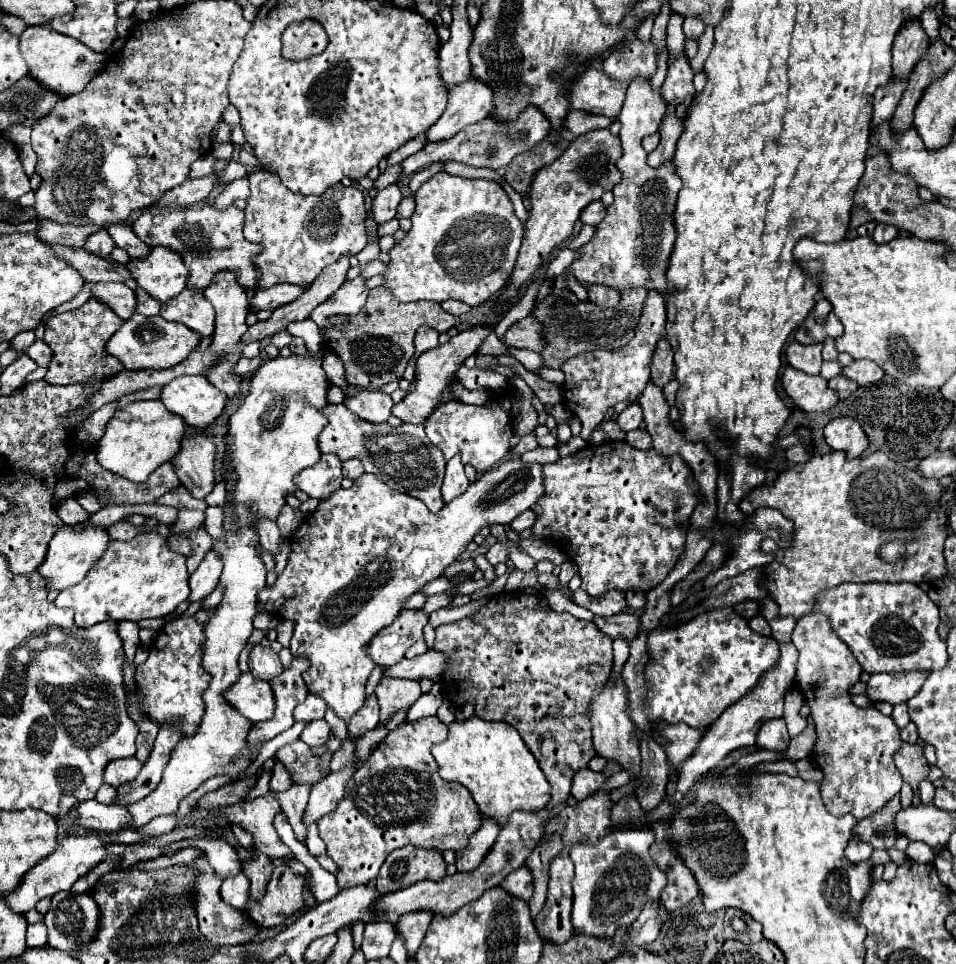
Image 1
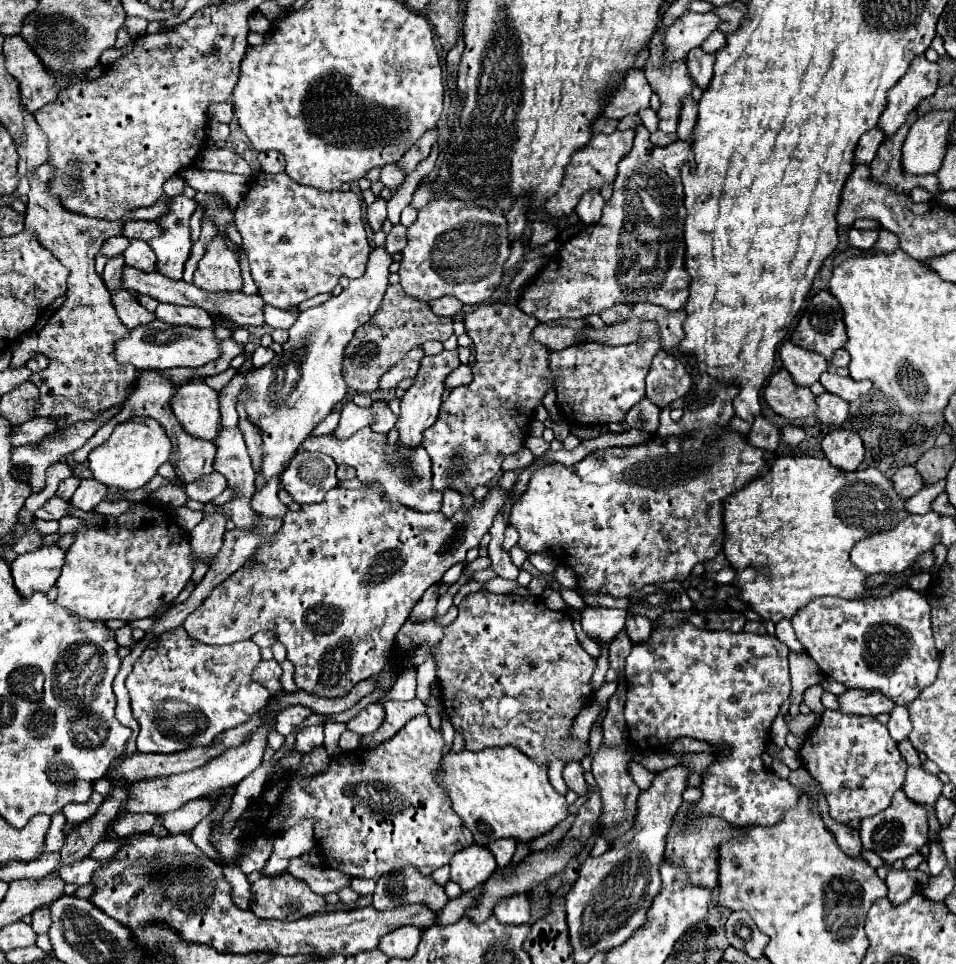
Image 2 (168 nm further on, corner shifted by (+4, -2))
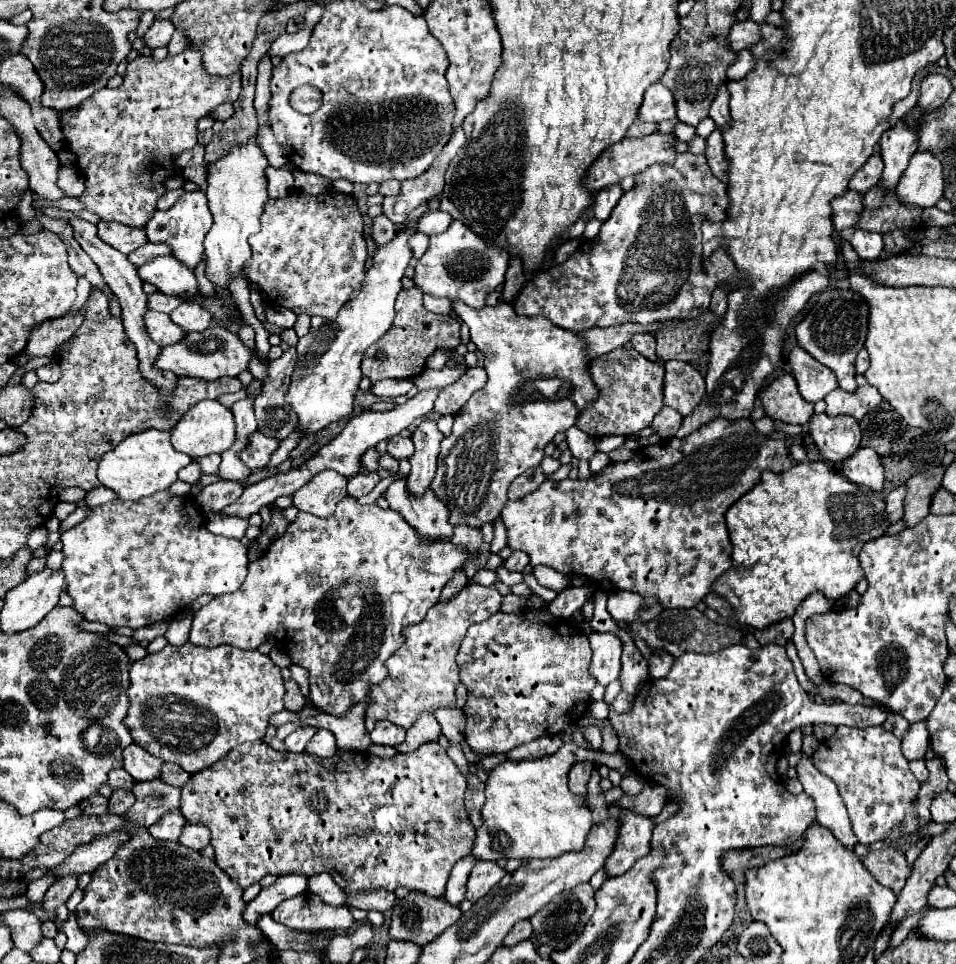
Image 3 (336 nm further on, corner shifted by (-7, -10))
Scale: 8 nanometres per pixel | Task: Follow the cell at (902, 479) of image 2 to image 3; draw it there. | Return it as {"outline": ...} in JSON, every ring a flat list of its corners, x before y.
{"outline":[[898,486,886,496,886,512,890,522,902,520,902,510,904,510,904,496,906,496,906,486]]}

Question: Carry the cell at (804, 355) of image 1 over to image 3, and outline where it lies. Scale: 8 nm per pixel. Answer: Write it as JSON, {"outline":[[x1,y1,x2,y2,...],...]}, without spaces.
{"outline":[[796,346,790,352,788,362,804,400,818,402,826,394,830,394,834,388,838,388,834,372,830,372,830,368,826,368,824,364,818,364,818,360,814,360,800,346]]}

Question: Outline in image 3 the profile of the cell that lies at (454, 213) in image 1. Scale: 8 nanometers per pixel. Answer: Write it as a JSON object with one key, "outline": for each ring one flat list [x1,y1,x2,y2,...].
{"outline":[[452,220,444,232,430,236,428,250,418,260,412,280,424,294,462,300,470,308,484,308,486,296,504,282,508,260,510,254,506,248,486,242,482,236,466,228,460,220]]}

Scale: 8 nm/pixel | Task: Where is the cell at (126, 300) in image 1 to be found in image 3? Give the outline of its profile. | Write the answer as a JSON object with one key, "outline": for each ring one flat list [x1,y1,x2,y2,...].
{"outline":[[146,310,144,314,144,326,146,326,146,332,148,336,156,342,156,344,174,344,178,342,180,338,184,338,186,332,182,332,182,328,178,328,170,316,166,314,158,314,154,310]]}

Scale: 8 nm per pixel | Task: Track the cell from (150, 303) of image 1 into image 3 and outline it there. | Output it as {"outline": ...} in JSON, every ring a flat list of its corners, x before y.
{"outline":[[154,292,154,294,148,296,148,308,156,310,156,312,170,314,174,308,178,308,178,304,182,304,180,298,168,296,168,294,162,294,162,292]]}

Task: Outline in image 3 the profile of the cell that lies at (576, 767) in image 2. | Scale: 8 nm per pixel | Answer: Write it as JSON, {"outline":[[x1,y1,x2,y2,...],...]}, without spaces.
{"outline":[[576,762,568,774,568,788,574,796,586,798,588,796,588,780,592,774,592,762]]}

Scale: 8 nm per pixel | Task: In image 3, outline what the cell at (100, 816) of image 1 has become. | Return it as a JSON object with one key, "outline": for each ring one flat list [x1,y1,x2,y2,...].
{"outline":[[180,812,162,816,158,824,152,824,152,836,156,840,178,840,184,824,186,824,186,818]]}

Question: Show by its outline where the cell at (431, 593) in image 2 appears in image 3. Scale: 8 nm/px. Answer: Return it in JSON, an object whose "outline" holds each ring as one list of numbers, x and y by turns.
{"outline":[[456,572,454,574,454,578,446,584,446,588,442,590,442,594,440,594,440,602,448,602,450,598,454,598,464,586,466,586,466,582,468,582,468,576,464,574,464,572]]}

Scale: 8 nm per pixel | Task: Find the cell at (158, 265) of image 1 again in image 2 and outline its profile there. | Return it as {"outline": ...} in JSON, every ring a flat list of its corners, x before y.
{"outline":[[179,194,171,198,171,212,157,220,161,224,163,234,155,240,149,240,151,250,157,254,157,272,167,278,179,280,183,276,183,264,191,252,191,228,189,218,195,212,197,202]]}

